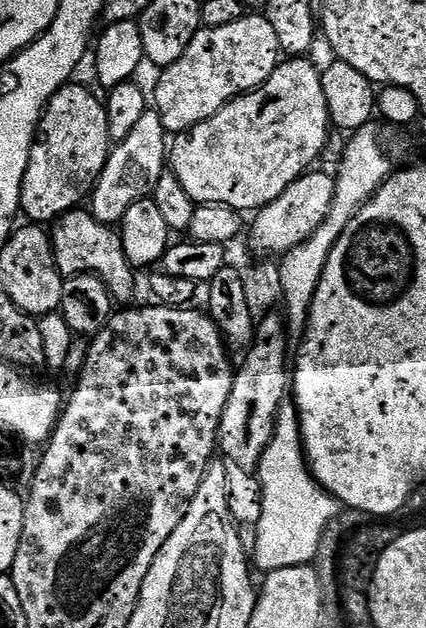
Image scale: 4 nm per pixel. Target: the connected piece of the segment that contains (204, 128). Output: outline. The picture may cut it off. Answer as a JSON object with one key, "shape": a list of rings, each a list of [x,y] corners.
{"shape":[[[291,57],[280,62],[260,87],[231,100],[213,117],[174,136],[175,143],[173,139],[169,147],[169,167],[196,204],[224,203],[240,213],[258,212],[260,207],[281,197],[288,185],[304,174],[326,149],[327,134],[332,134],[333,128],[325,105],[320,68],[315,68],[309,60]]]}

